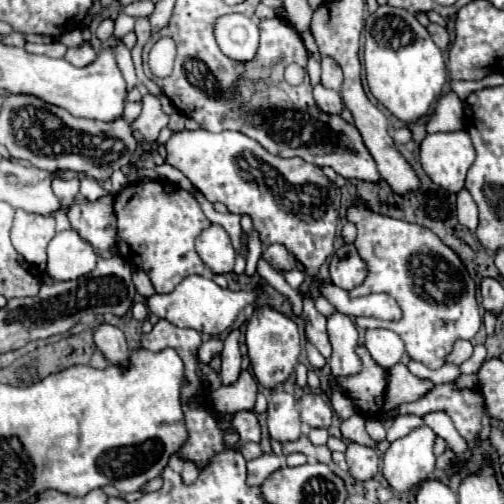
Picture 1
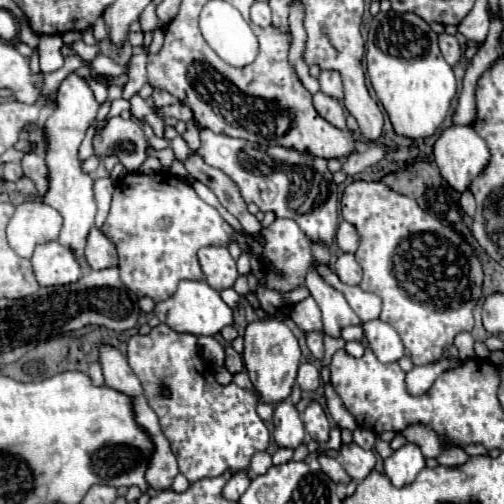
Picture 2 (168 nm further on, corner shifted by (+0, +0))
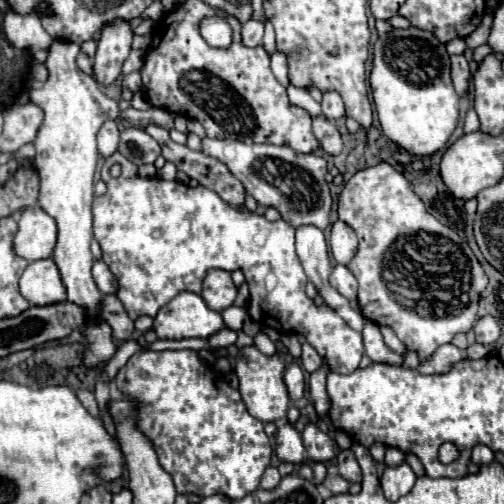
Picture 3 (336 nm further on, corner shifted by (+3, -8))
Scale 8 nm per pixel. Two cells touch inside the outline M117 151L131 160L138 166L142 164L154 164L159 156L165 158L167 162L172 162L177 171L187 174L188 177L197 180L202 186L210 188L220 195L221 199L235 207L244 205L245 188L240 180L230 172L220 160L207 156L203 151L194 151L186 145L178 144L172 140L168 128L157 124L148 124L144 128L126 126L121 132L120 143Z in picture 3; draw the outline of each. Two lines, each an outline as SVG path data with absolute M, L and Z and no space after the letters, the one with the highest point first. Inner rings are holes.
M148 124L144 127L144 130L148 132L148 135L155 138L162 147L161 156L165 158L167 162L172 162L176 166L177 171L187 174L188 177L197 180L202 186L210 188L214 192L220 195L221 199L235 207L241 207L244 205L245 188L241 184L240 180L236 179L236 176L230 172L230 169L225 166L220 160L207 156L203 151L194 151L186 145L178 144L172 140L168 128L158 126L157 124Z
M126 126L121 132L117 151L138 166L154 164L162 154L162 147L144 128Z

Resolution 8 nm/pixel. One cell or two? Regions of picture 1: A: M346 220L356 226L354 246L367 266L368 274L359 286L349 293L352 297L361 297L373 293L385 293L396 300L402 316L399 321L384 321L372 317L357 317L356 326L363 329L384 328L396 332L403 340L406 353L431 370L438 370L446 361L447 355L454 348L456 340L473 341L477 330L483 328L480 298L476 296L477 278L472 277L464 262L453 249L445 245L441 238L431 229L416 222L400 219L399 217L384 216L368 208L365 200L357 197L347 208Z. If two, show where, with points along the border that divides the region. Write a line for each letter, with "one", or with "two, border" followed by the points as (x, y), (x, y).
A: one

